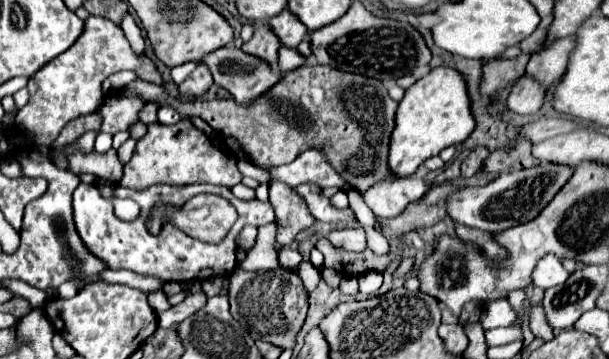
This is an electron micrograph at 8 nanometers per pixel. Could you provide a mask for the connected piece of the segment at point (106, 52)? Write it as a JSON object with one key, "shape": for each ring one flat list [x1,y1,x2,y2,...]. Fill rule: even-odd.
{"shape":[[88,16,84,22,84,32,78,36,76,44,62,52,58,58,50,60,40,72,28,80,30,100,16,114,18,130,36,144,50,148,60,134,60,130,74,118,94,112,102,100,102,82,120,70,134,70,142,80,162,84,156,66,148,58,136,58,130,42,126,40,120,26,106,18]]}

